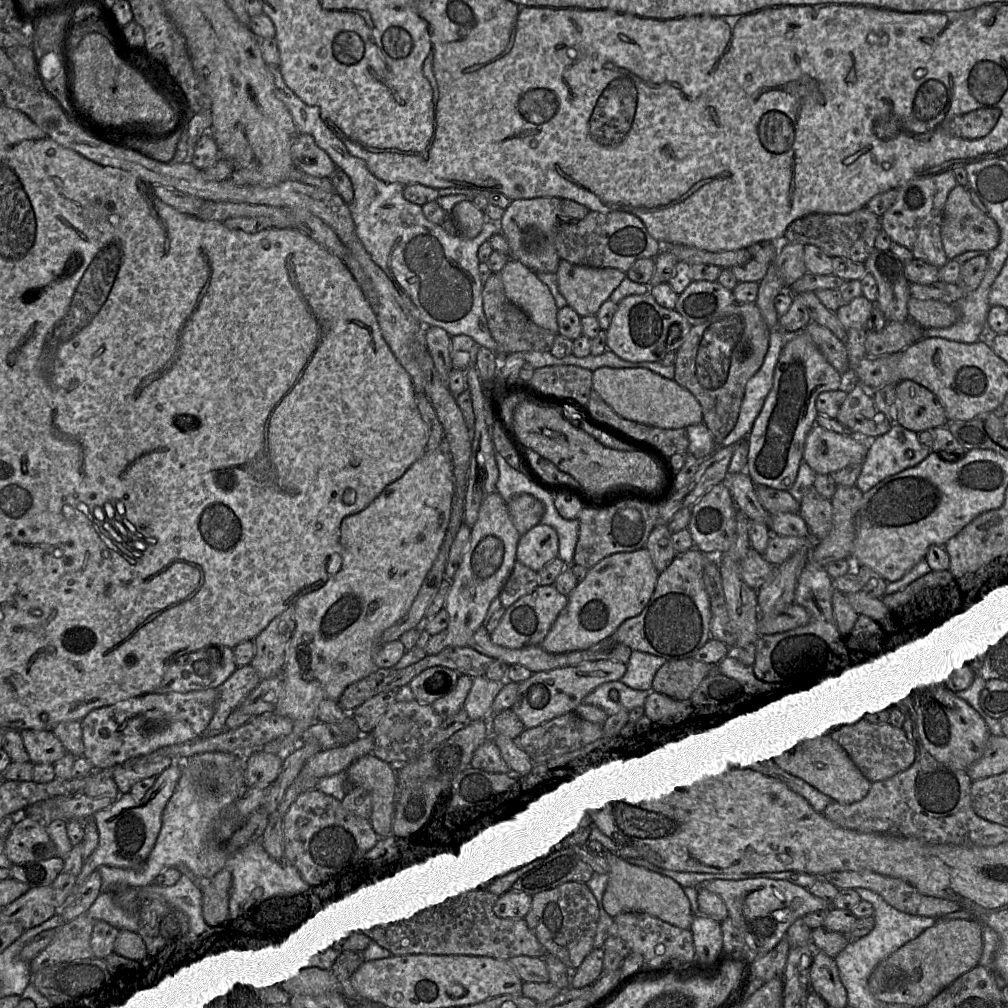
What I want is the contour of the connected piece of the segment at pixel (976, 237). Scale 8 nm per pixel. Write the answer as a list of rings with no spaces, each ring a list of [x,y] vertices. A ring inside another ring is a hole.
[[[957,185],[945,203],[941,240],[946,256],[951,260],[967,251],[990,252],[999,243],[1000,231],[997,223],[972,203],[969,189]]]

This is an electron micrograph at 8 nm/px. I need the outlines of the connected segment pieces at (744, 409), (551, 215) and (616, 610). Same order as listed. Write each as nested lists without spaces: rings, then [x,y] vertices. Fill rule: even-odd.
[[[780,328],[770,330],[769,347],[763,364],[746,385],[737,423],[721,442],[722,447],[740,443],[751,432],[772,388],[775,367],[788,337],[789,335]]]
[[[537,197],[511,201],[500,221],[501,233],[509,244],[509,258],[521,262],[534,273],[556,273],[560,257],[555,248],[557,228],[586,217],[589,210],[569,199]]]
[[[644,547],[605,557],[589,569],[583,581],[567,596],[567,605],[559,613],[540,646],[550,653],[566,653],[586,650],[611,636],[625,620],[642,612],[654,592],[658,574],[649,551]]]

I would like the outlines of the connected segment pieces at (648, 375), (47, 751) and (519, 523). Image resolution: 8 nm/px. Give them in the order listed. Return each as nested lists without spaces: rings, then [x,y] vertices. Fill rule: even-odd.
[[[600,367],[593,371],[592,389],[621,417],[664,429],[702,423],[700,403],[691,392],[646,368]]]
[[[24,730],[20,732],[30,761],[35,764],[54,765],[67,750],[52,731]]]
[[[527,493],[514,495],[506,505],[510,518],[520,535],[539,524],[544,514],[542,502]]]

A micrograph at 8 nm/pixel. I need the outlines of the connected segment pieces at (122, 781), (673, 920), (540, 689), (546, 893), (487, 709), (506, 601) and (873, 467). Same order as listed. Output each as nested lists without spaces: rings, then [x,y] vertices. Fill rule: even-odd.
[[[163,757],[142,765],[116,766],[112,778],[117,784],[119,793],[126,794],[135,783],[146,778],[157,777],[175,762],[173,758]]]
[[[607,850],[604,856],[609,864],[609,872],[602,904],[608,915],[615,917],[626,912],[645,913],[676,927],[690,929],[695,915],[680,884],[670,877],[633,865]]]
[[[600,660],[533,673],[529,679],[519,683],[511,710],[525,729],[538,727],[567,713],[575,713],[589,693],[604,683],[622,680],[626,671],[627,667],[623,663]]]
[[[568,881],[534,894],[530,910],[524,919],[545,951],[559,958],[568,968],[577,969],[594,948],[599,910],[586,883]]]
[[[485,675],[473,679],[464,709],[472,722],[490,720],[493,716],[494,700],[504,685],[504,681],[493,681]]]
[[[516,561],[499,594],[502,606],[508,608],[522,596],[530,594],[538,586],[538,572]]]
[[[892,424],[892,428],[889,432],[866,442],[868,443],[868,452],[863,462],[860,476],[855,483],[855,486],[857,486],[863,494],[867,493],[886,478],[918,465],[932,452],[931,449],[923,447],[920,444],[918,433],[907,430],[898,424]],[[908,451],[913,452],[910,458],[907,457]]]

